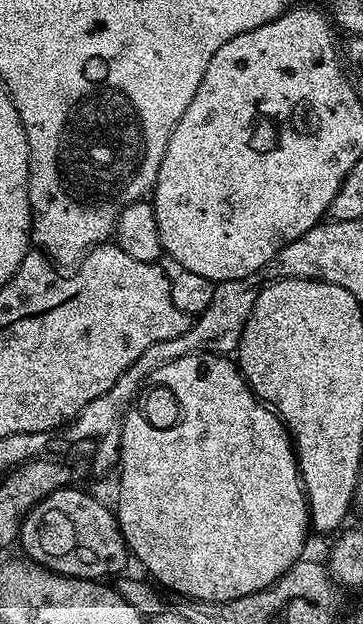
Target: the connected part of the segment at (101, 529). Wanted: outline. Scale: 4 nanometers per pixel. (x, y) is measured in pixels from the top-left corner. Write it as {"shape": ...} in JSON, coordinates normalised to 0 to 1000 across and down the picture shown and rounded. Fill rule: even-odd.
{"shape":[[[209,780],[152,784],[118,796],[63,830],[50,872],[96,904],[171,925],[220,925],[226,931],[306,928],[336,920],[355,899],[350,867],[328,849],[325,827],[262,796]]]}

